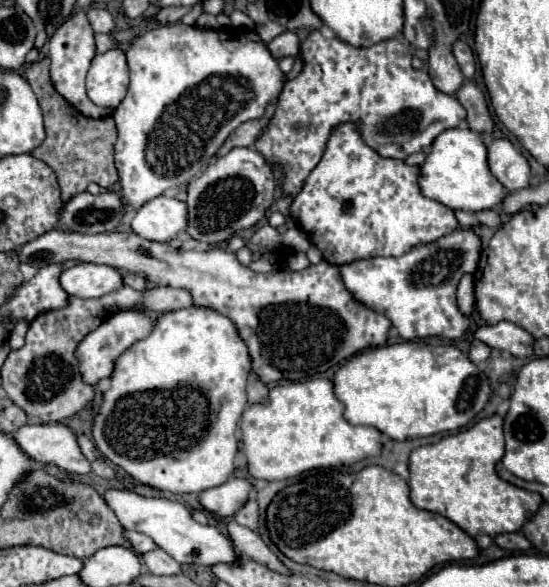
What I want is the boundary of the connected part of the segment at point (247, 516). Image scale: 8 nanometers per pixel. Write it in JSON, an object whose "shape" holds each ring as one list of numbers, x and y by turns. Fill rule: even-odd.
{"shape":[[250,496,248,502,234,514,234,520,240,526,248,526,248,528,256,530,256,524,258,524,258,504,256,504,254,496]]}

